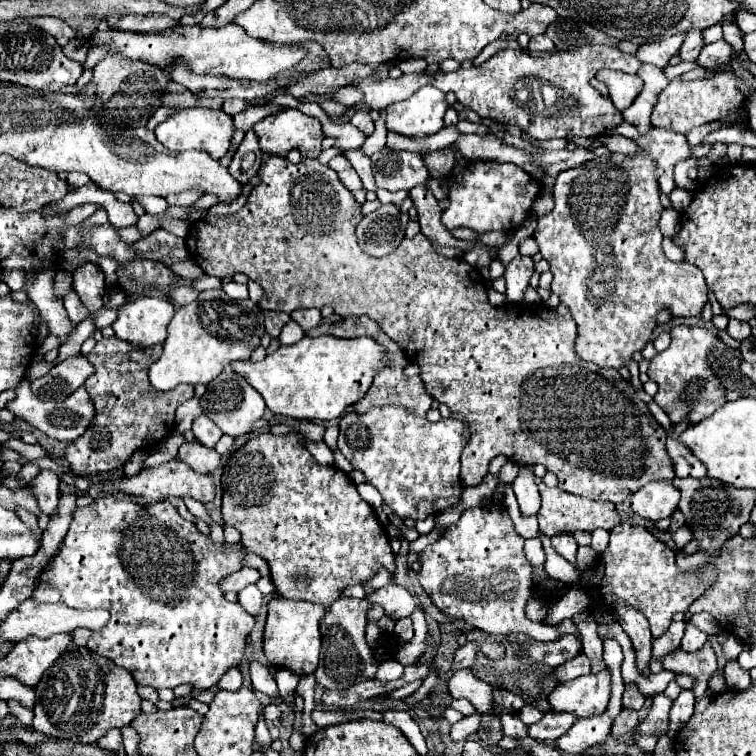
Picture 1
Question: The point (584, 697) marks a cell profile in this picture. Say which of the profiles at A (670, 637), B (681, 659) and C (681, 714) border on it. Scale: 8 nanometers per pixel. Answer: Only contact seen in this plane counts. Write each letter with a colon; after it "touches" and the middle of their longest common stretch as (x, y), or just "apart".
A: apart
B: apart
C: apart

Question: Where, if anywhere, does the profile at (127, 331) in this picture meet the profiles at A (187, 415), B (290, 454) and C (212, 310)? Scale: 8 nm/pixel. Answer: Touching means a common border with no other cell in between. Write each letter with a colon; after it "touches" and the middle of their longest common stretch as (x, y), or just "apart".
A: apart
B: apart
C: touches (168, 325)

